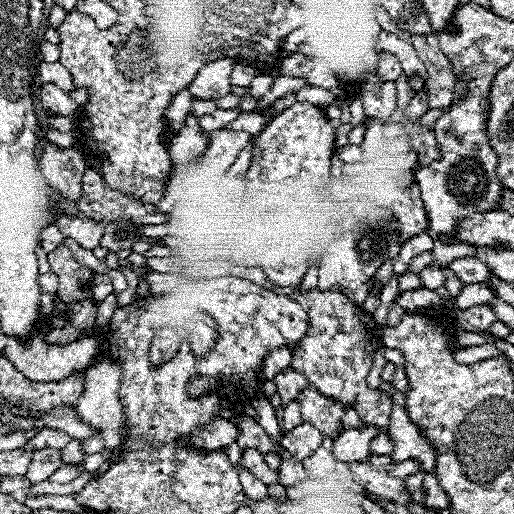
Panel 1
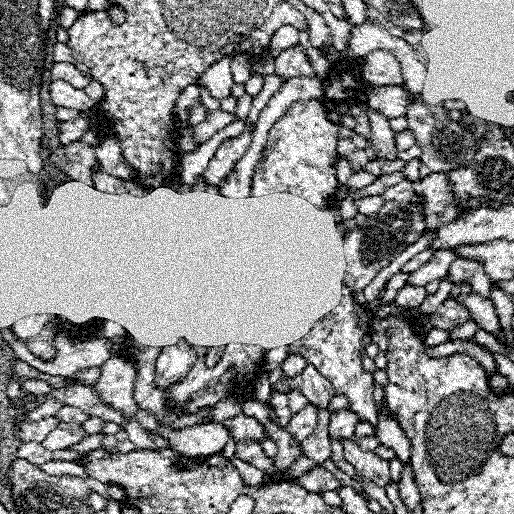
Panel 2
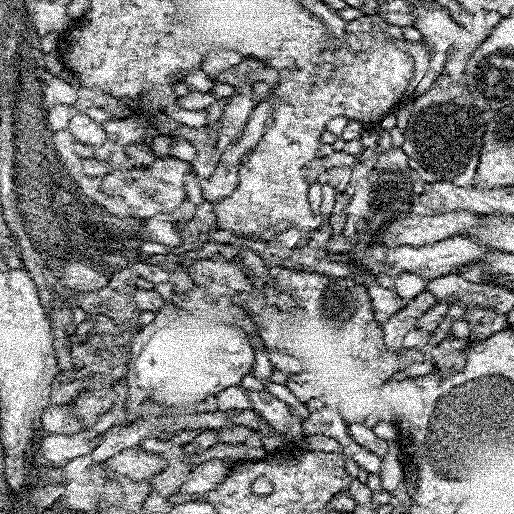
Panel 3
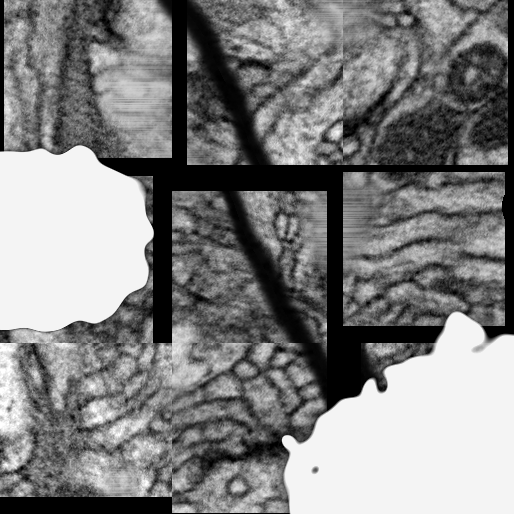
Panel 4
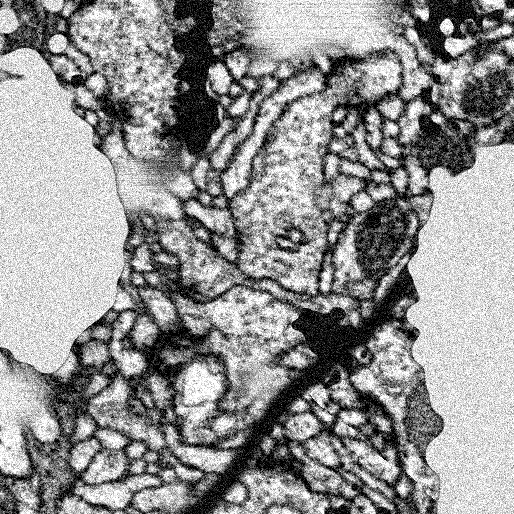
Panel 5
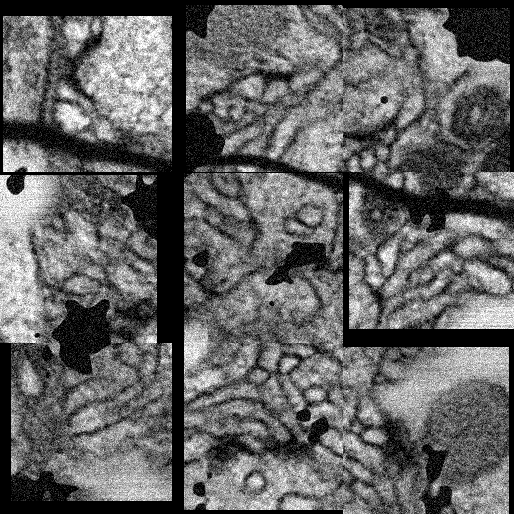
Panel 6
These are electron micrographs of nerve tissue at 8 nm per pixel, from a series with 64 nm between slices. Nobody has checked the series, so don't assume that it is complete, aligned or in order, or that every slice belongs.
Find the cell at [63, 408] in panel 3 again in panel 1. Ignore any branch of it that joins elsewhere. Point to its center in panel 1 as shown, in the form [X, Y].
[3, 465]

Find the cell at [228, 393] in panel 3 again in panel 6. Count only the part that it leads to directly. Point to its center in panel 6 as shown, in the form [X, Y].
[249, 391]

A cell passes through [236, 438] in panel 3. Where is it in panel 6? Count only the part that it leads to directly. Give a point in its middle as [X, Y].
[254, 427]

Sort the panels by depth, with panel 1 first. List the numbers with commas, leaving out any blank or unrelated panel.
1, 2, 5, 6, 4, 3

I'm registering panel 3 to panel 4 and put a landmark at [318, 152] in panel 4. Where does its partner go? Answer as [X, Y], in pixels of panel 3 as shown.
[323, 141]

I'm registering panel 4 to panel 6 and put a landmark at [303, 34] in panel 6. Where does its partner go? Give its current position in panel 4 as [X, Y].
[288, 22]

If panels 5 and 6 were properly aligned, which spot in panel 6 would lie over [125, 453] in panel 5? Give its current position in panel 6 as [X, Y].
[106, 403]

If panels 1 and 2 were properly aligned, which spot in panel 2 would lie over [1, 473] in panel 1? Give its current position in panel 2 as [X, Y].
[14, 443]

